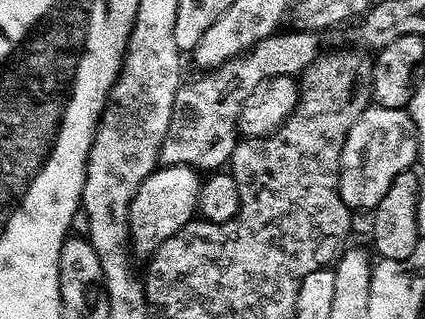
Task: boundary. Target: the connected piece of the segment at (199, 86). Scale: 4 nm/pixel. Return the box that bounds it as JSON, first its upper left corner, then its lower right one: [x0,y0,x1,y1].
[161,32,322,171]

